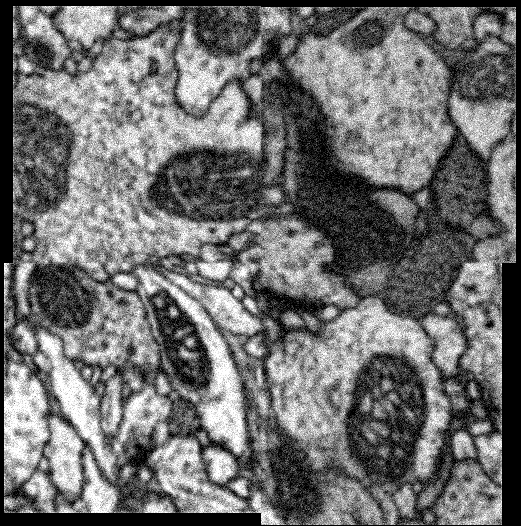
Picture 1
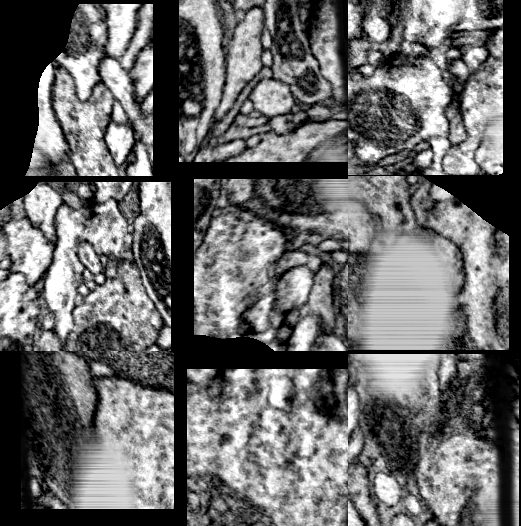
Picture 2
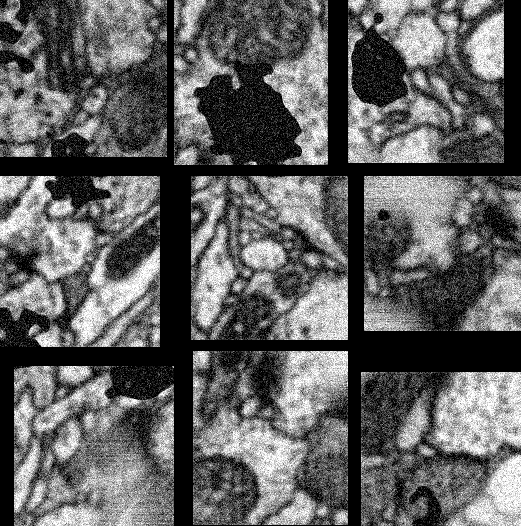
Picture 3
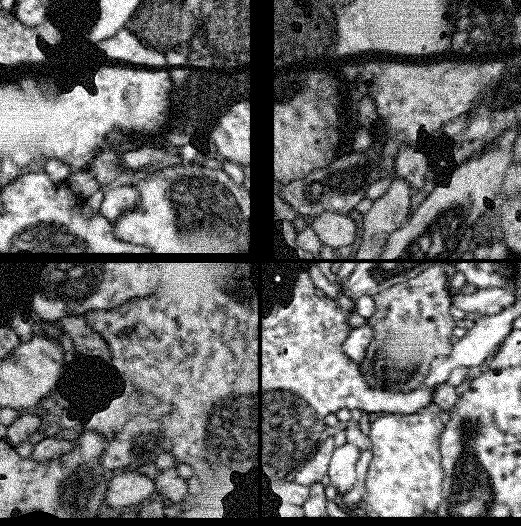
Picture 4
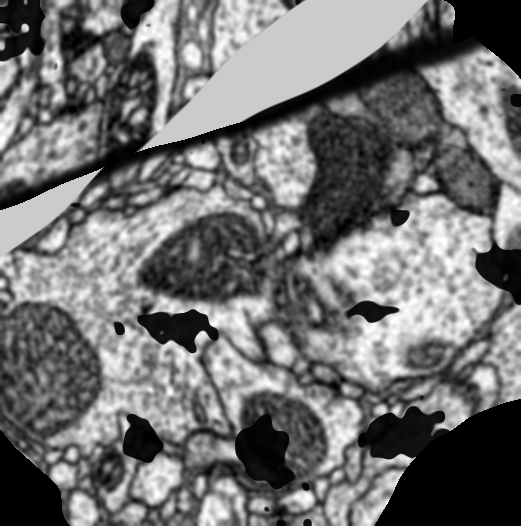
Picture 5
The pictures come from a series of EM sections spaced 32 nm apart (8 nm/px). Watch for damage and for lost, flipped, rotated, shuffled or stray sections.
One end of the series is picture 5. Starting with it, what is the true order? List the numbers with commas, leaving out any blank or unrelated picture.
5, 4, 1, 2, 3

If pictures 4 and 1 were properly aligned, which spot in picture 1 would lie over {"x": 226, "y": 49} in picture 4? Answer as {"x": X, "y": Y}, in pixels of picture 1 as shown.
{"x": 419, "y": 250}

